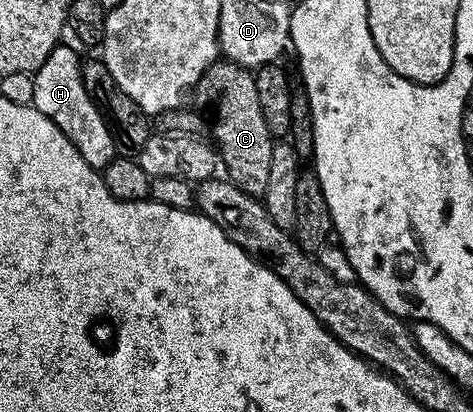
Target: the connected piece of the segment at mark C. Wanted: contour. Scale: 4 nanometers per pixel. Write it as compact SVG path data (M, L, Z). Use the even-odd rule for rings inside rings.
M215 60L203 72L197 89L222 90L214 106L213 141L224 170L226 166L225 177L246 194L265 195L268 176L272 172L272 152L276 138L271 134L268 124L264 124L264 112L260 112L260 96L256 93L253 73L234 61Z

